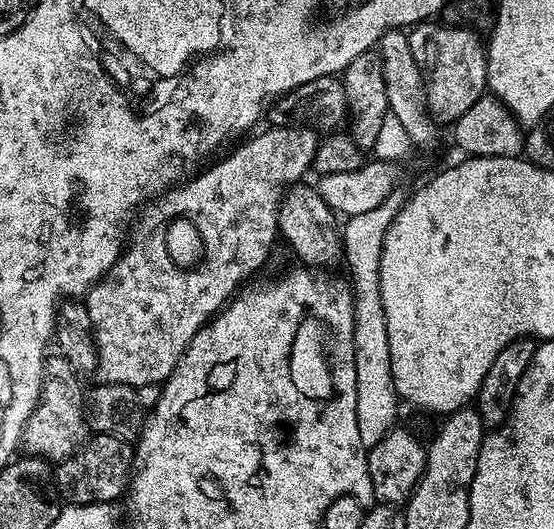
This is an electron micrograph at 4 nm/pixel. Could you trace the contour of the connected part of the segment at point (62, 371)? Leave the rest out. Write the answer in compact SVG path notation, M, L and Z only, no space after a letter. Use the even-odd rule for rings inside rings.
M51 354L43 362L43 389L39 395L37 406L29 418L29 422L23 428L21 448L28 456L42 456L48 462L67 460L78 452L89 439L89 412L83 409L83 384L80 373L73 370L73 366L64 356Z

